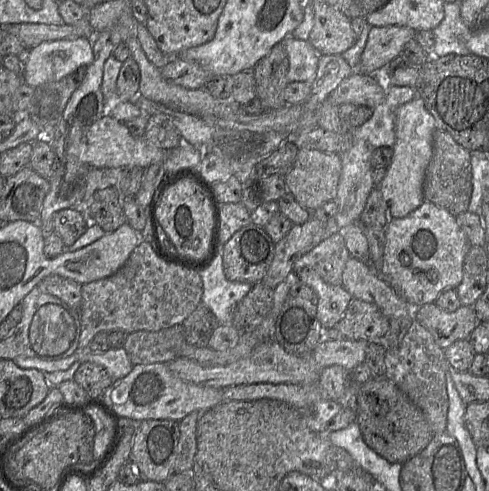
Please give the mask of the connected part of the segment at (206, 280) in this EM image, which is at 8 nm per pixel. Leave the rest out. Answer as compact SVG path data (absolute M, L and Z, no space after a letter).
M223 247L217 253L213 263L199 273L203 283L201 304L210 309L220 325L232 325L235 306L247 295L253 285L229 281L226 278Z

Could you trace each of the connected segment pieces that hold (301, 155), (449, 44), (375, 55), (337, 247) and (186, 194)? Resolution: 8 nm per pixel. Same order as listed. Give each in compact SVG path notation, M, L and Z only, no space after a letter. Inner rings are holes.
M300 148L293 167L285 175L288 192L292 193L297 202L309 211L314 211L323 204L336 200L338 184L342 173L341 155L334 152L324 152L316 149Z
M458 2L444 3L444 18L432 32L435 43L429 51L430 58L448 54L468 55L471 53L466 46L466 41L473 31L461 18Z
M403 26L372 27L360 58L358 72L381 74L381 69L403 52L416 30Z
M337 232L298 259L294 263L293 273L311 268L325 282L342 285L343 272L350 257L343 235Z
M183 179L164 192L156 216L179 257L202 262L209 256L214 245L212 208L207 194L192 179Z

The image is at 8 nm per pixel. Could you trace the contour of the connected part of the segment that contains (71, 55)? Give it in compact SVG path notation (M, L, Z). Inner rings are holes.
M80 37L76 39L43 42L29 50L28 60L22 70L23 82L36 88L48 82L61 80L77 71L79 68L87 68L93 60L92 38Z

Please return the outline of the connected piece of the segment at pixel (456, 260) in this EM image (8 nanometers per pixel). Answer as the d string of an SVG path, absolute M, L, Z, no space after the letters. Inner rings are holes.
M424 200L421 206L403 218L392 218L386 230L382 278L413 308L434 303L445 290L456 289L463 278L463 263L470 243L456 221L456 216L436 204Z

